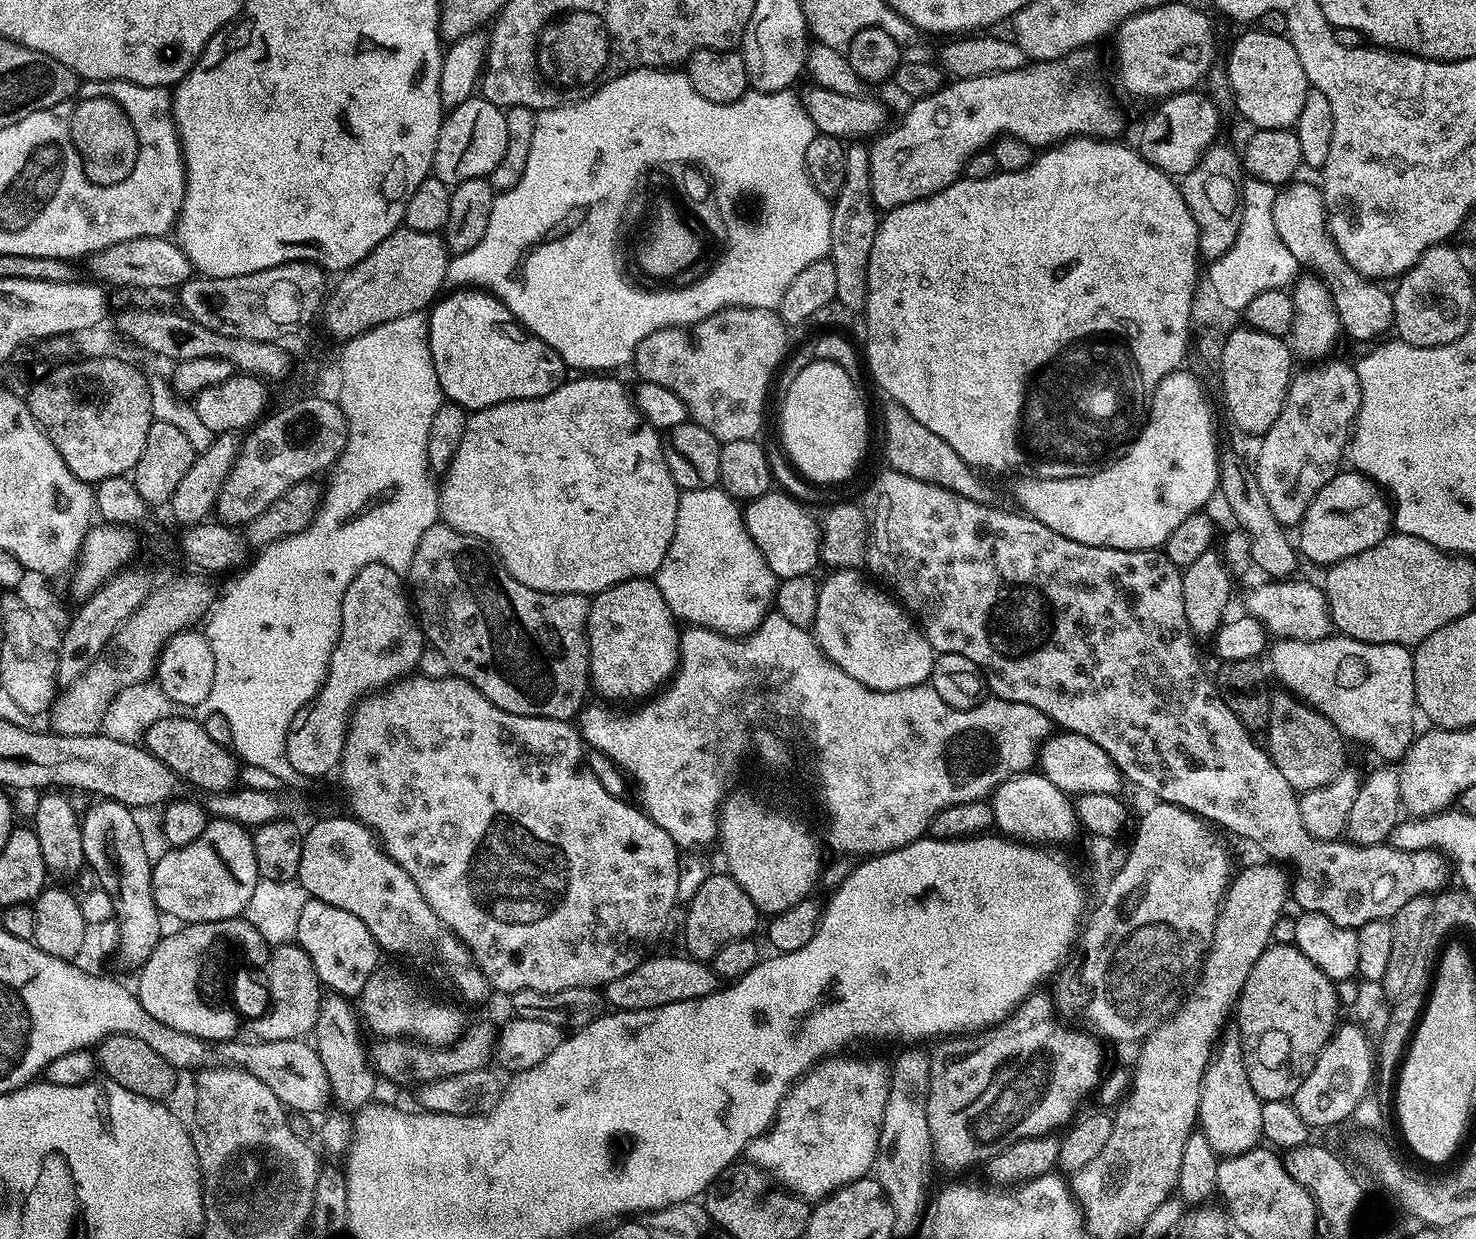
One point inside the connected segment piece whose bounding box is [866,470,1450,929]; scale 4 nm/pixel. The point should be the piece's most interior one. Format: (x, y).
(1097, 638)

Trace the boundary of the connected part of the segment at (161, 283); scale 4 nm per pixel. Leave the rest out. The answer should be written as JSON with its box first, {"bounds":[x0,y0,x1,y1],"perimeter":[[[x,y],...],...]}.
{"bounds":[87,236,194,288],"perimeter":[[[163,236],[134,238],[118,242],[93,252],[87,257],[88,272],[93,281],[101,285],[117,284],[120,288],[172,288],[191,280],[194,275],[192,263],[186,258],[175,239]]]}

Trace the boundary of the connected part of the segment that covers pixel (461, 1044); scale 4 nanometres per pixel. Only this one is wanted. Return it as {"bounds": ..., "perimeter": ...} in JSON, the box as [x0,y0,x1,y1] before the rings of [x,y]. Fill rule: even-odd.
{"bounds":[370,1020,498,1082],"perimeter":[[[484,1020],[481,1024],[465,1027],[464,1035],[455,1044],[447,1048],[432,1048],[407,1042],[402,1038],[384,1038],[380,1045],[371,1049],[370,1056],[374,1067],[381,1077],[388,1080],[404,1080],[409,1076],[415,1082],[446,1078],[450,1074],[466,1074],[470,1070],[487,1068],[493,1063],[494,1049],[498,1037],[497,1025]]]}

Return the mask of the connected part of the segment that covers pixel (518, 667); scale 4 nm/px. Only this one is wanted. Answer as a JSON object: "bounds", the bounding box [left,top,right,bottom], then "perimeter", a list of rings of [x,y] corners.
{"bounds":[406,522,590,721],"perimeter":[[[443,522],[432,524],[430,530],[426,530],[426,534],[422,534],[422,538],[414,550],[414,558],[406,573],[406,584],[410,589],[410,604],[418,617],[418,623],[424,632],[425,641],[431,647],[442,650],[442,655],[446,657],[449,669],[455,675],[461,676],[463,680],[474,685],[486,699],[494,702],[494,706],[498,706],[515,716],[537,716],[538,718],[567,721],[571,721],[585,707],[584,695],[590,692],[588,638],[586,635],[590,600],[585,593],[543,592],[542,590],[534,590],[530,586],[522,586],[522,582],[518,582],[504,569],[504,565],[493,555],[483,540],[478,539],[477,536],[462,534],[458,530],[449,528]]]}

